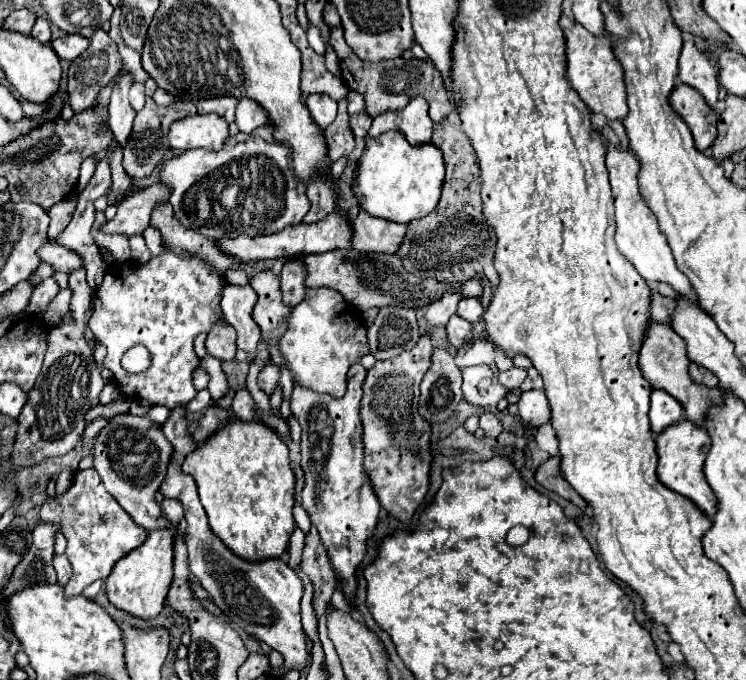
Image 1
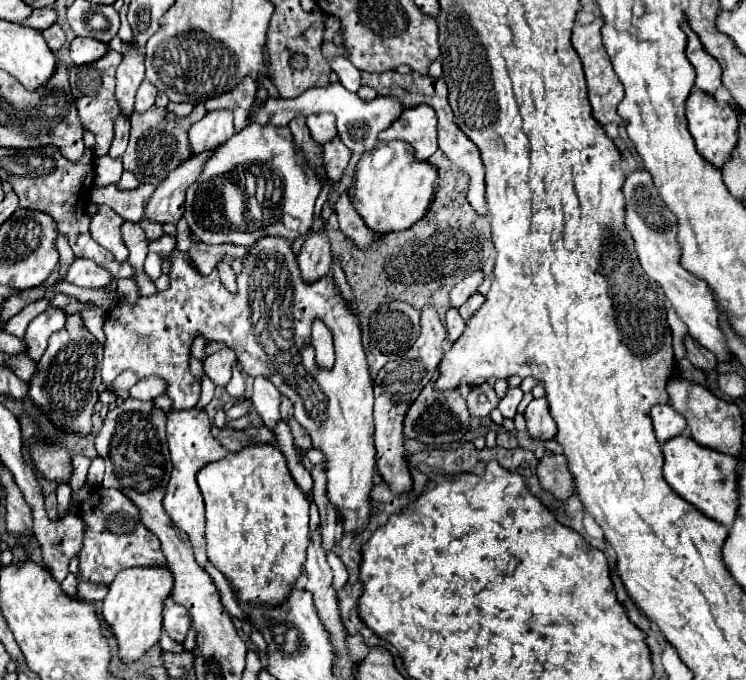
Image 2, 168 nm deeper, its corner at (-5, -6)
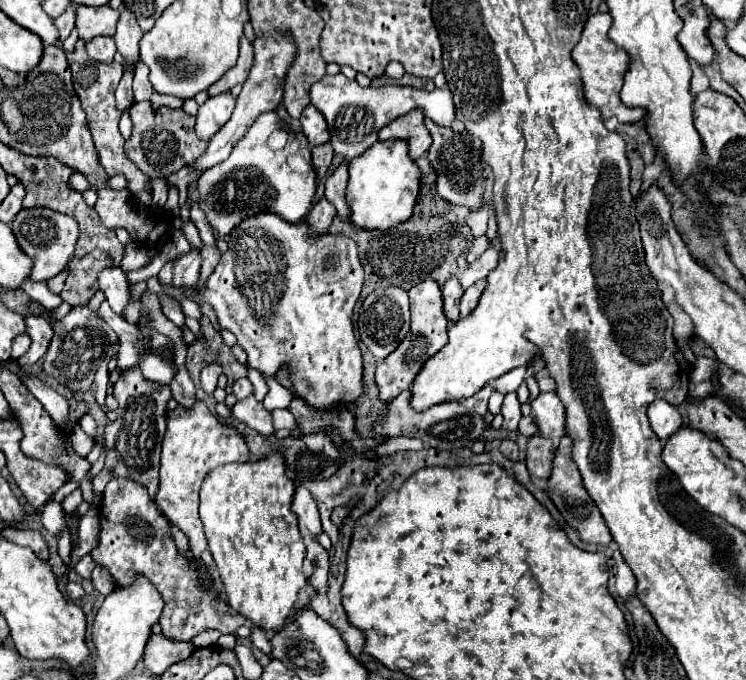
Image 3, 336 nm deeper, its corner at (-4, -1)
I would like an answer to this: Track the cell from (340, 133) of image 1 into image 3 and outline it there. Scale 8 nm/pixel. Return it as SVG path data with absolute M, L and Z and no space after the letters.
M324 143L312 149L312 165L318 177L326 177L332 159L334 159L334 149L330 143Z

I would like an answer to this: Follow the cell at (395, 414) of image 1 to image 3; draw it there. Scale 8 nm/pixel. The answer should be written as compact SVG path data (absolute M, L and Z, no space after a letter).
M426 279L422 283L418 283L416 287L410 289L410 311L412 311L412 325L410 325L410 333L404 337L402 345L398 345L398 349L394 353L390 353L376 369L376 385L380 391L380 401L384 405L390 405L390 401L394 401L402 391L408 391L414 383L414 379L418 377L418 373L422 371L424 363L434 357L448 341L446 331L448 331L448 321L442 313L442 291L438 287L438 283Z

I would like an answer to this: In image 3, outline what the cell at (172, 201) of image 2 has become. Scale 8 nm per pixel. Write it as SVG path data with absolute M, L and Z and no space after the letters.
M270 35L270 37L256 37L254 41L254 65L252 71L242 87L242 93L236 101L236 109L232 113L232 117L226 121L224 127L220 127L220 131L210 139L204 155L200 155L190 169L194 171L206 171L210 167L214 167L216 163L224 161L232 147L246 135L246 131L252 127L252 123L256 121L256 117L268 109L274 109L280 101L282 101L282 83L284 83L284 73L288 69L288 65L292 65L294 61L294 43L290 41L288 35Z

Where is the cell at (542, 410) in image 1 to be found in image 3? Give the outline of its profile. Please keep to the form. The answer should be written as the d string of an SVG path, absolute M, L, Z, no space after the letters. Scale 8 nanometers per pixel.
M540 393L530 403L532 417L536 419L538 433L552 441L564 435L564 405L556 393Z

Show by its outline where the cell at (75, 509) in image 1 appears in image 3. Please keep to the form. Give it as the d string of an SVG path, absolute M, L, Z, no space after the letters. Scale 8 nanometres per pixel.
M112 479L106 485L100 501L100 539L90 555L96 565L110 571L120 587L130 585L134 573L144 573L154 583L164 599L162 633L172 641L192 641L206 627L234 633L246 623L246 617L228 613L228 605L220 603L214 591L200 589L194 567L174 549L168 521L150 501L144 485L130 479Z

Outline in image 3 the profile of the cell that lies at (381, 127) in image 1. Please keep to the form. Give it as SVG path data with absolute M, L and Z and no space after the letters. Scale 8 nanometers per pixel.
M412 109L410 113L394 119L390 125L386 125L378 133L380 141L386 139L404 139L410 147L410 157L418 159L422 153L426 153L432 145L432 137L424 125L424 113L422 109Z

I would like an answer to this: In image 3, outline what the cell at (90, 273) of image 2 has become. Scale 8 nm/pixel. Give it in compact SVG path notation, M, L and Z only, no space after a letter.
M104 267L98 271L98 285L106 293L106 299L114 313L122 313L128 303L128 279L126 273L118 267Z

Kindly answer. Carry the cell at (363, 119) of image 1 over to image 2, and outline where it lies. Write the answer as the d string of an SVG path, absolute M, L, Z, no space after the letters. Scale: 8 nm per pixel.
M333 82L325 88L311 88L305 90L299 98L285 100L285 98L269 98L263 106L257 108L253 122L257 124L273 124L273 126L285 126L293 118L307 117L317 112L331 112L337 118L337 134L341 142L351 150L351 154L363 154L375 148L377 134L381 130L387 130L401 114L405 106L395 96L375 96L373 100L363 100L357 94L343 88L339 82Z

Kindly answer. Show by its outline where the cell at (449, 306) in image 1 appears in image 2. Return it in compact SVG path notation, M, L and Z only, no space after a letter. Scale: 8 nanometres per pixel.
M475 270L473 274L469 274L467 278L463 278L453 290L451 290L451 306L453 308L459 308L471 294L477 292L479 284L483 282L485 278L485 272L483 270Z

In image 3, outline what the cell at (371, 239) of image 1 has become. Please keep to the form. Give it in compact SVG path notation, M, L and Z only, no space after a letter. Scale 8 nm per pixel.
M342 163L328 179L326 179L326 199L334 203L338 217L342 221L350 221L350 207L346 203L346 187L348 187L348 167Z

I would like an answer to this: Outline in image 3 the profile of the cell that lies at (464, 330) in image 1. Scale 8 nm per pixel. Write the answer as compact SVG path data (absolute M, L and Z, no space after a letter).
M450 277L446 281L446 285L442 287L442 299L444 299L444 315L448 321L456 323L460 319L460 313L458 313L458 301L462 297L462 287L458 283L456 277Z

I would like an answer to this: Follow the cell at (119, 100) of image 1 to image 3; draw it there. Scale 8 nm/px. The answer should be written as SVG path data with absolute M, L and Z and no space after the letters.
M120 9L120 19L118 19L118 31L114 35L118 53L126 61L126 69L134 69L136 63L140 61L140 39L142 39L142 29L138 29L138 23L134 21L134 13L128 9Z

